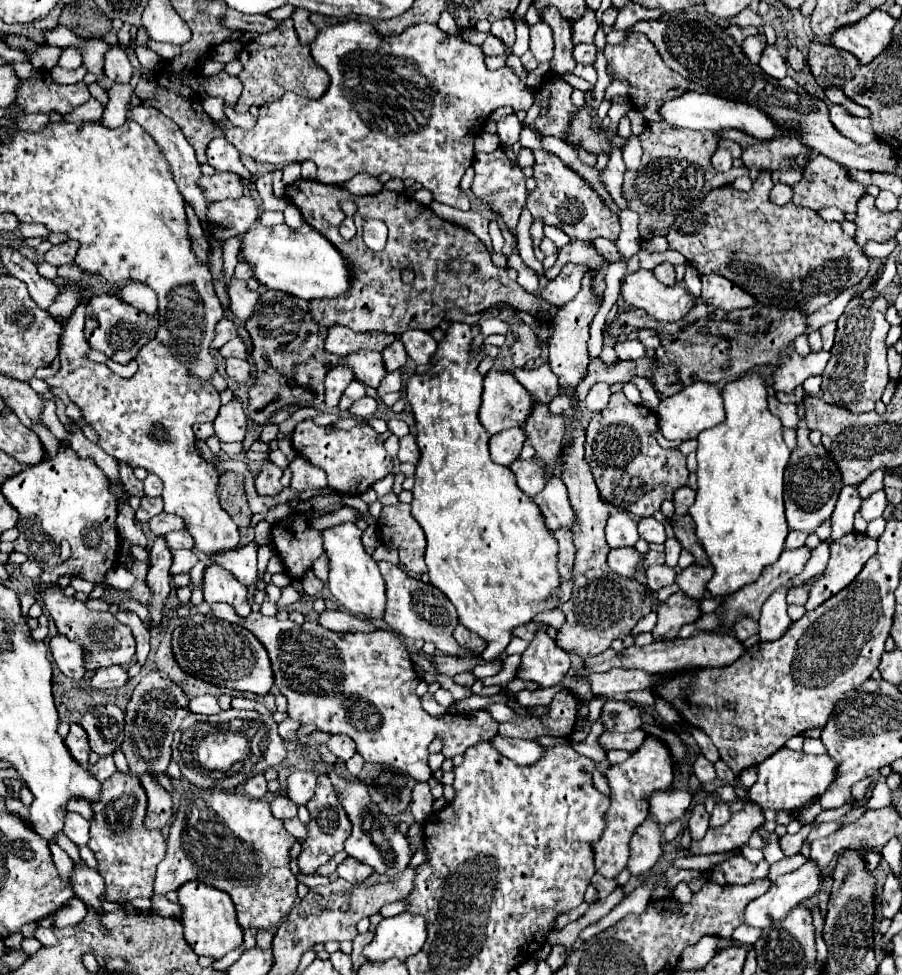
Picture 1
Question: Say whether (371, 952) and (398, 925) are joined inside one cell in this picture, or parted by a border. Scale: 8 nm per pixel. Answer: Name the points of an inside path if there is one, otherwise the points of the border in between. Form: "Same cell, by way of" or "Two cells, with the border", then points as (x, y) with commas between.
Same cell, by way of (383, 941)

